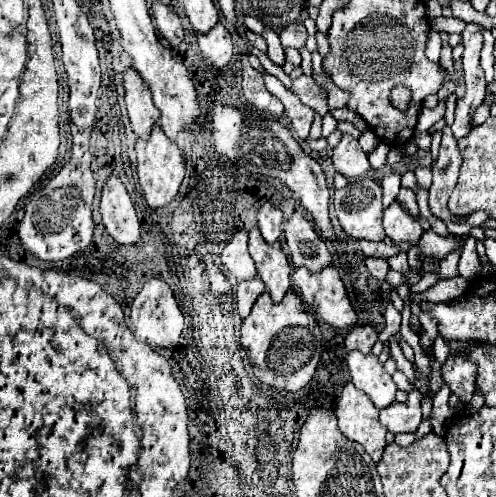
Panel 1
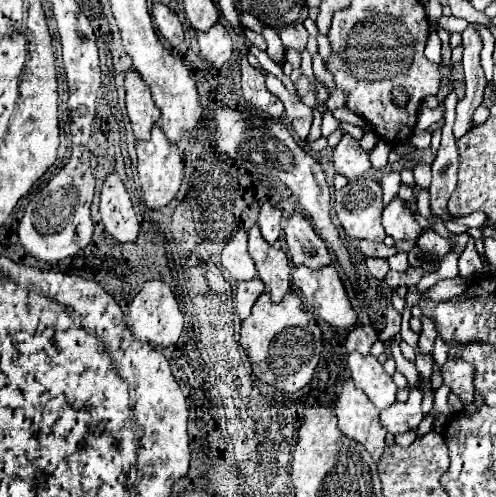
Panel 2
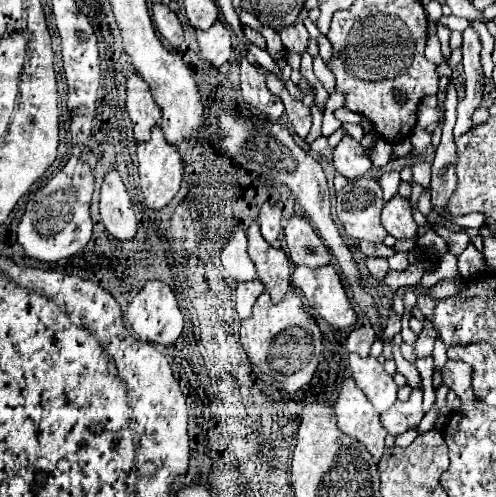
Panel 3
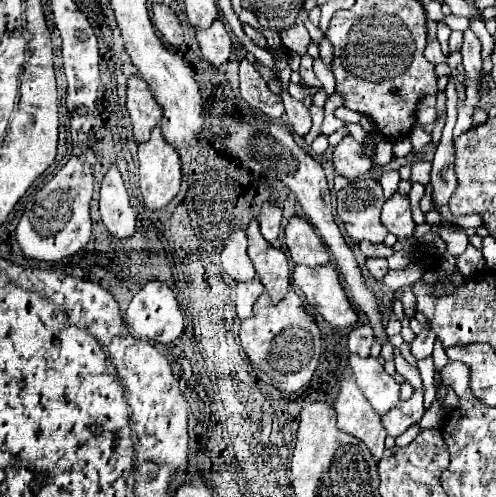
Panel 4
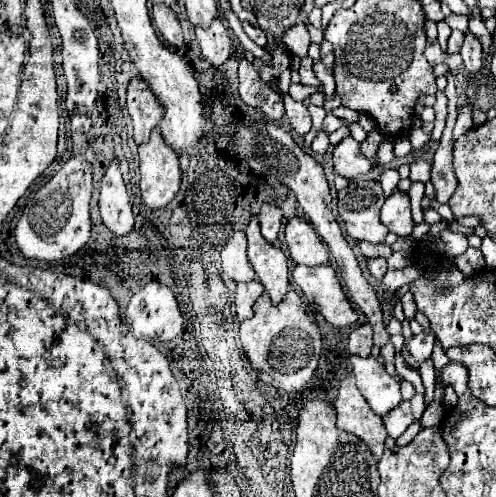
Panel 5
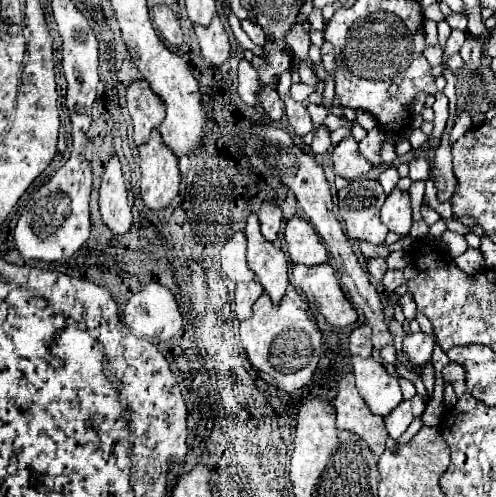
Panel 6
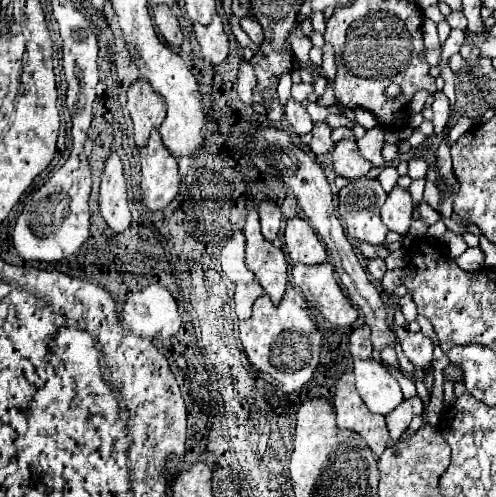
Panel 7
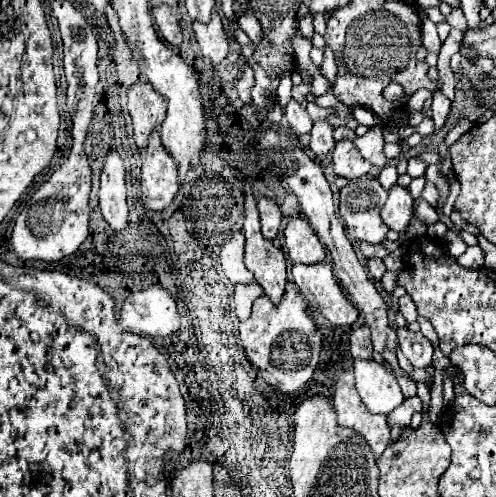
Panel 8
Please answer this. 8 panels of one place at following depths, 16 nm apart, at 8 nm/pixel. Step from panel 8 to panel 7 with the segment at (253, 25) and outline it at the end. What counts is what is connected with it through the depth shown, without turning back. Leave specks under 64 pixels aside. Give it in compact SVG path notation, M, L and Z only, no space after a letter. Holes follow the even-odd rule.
M248 12L244 18L240 18L240 28L250 36L250 40L254 44L260 44L264 40L264 34L262 34L262 26L256 22L256 18L252 16L252 12Z

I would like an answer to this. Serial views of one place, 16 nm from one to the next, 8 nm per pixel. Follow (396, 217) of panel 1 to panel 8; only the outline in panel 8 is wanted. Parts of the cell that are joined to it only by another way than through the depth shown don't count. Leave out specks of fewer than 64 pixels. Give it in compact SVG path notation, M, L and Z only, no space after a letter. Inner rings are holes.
M394 184L390 188L390 196L388 202L382 208L382 220L384 224L388 224L388 228L396 230L396 232L404 232L410 218L412 218L412 194L408 188Z

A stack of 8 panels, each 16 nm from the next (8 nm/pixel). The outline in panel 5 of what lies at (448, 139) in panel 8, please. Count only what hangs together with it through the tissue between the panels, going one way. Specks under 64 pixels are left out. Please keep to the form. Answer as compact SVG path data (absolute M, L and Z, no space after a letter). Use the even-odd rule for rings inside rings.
M464 106L458 110L458 120L456 120L456 128L452 132L452 140L456 140L458 136L462 136L466 130L472 128L472 114L470 114L470 106Z

